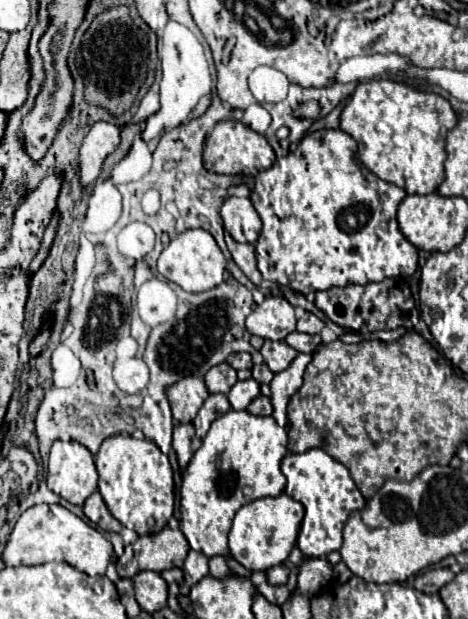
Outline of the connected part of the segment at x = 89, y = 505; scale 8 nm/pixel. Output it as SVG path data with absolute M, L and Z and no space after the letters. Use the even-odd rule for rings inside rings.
M95 491L86 499L83 505L83 513L93 525L97 525L103 531L109 531L109 533L111 531L115 531L115 533L121 531L121 523L109 513L109 509L107 509L98 491Z

